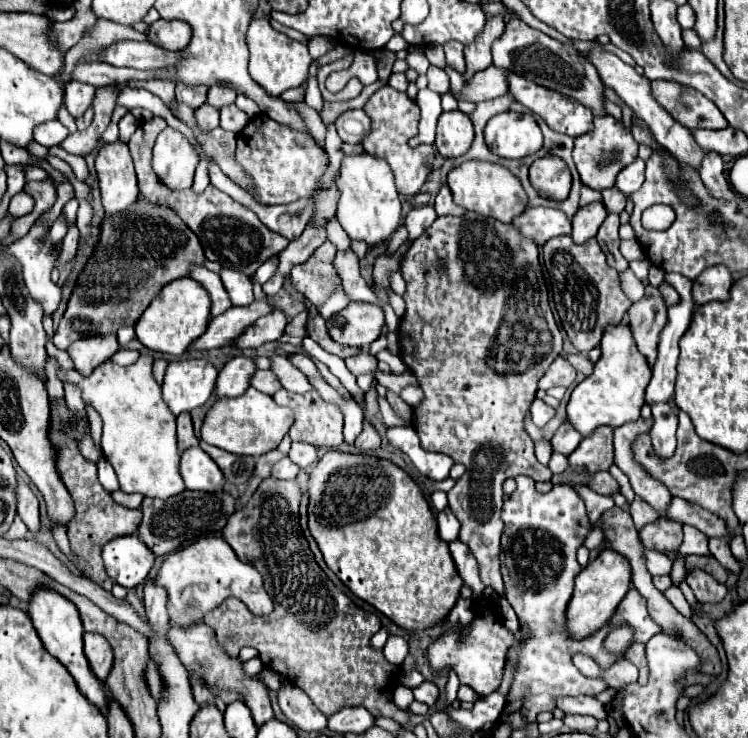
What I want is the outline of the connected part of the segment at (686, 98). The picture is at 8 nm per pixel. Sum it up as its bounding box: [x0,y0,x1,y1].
[651,81,727,129]

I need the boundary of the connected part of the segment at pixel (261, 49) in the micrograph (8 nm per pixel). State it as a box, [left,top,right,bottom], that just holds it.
[247,19,311,95]

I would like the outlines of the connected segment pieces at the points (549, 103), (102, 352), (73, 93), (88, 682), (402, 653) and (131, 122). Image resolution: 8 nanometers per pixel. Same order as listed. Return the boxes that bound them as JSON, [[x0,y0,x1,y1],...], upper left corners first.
[[509,75,593,137],[67,335,119,377],[63,81,95,119],[29,589,109,715],[383,637,407,667],[119,113,137,143]]

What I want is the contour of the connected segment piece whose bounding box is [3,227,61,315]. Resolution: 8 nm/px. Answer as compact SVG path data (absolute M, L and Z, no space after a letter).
M31 227L29 235L7 245L3 253L13 255L21 263L23 281L39 301L45 315L53 315L61 303L61 287L51 281L51 269L55 265L55 257L51 255L53 243L47 237L47 227Z

